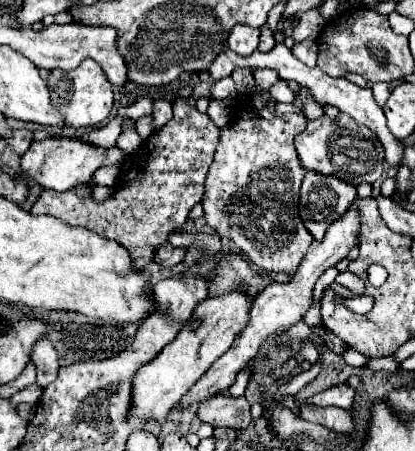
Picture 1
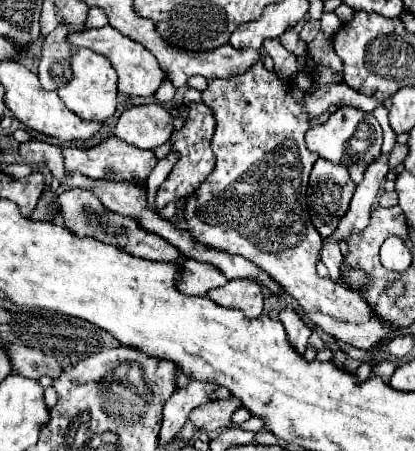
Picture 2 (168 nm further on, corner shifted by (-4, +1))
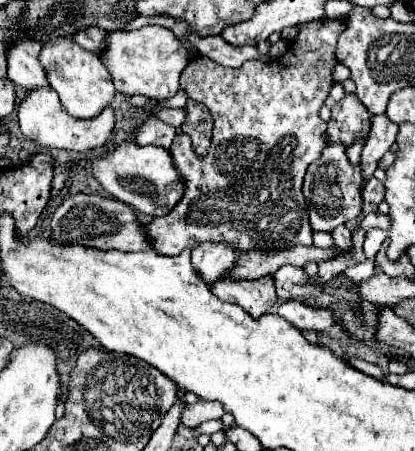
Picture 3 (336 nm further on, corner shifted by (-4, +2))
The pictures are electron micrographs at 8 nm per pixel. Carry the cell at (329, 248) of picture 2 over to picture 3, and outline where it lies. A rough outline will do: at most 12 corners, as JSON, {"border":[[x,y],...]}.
{"border":[[315,233],[313,245],[319,249],[335,249],[331,233]]}

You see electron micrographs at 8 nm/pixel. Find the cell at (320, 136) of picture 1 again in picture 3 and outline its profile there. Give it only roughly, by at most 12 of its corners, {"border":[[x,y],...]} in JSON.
{"border":[[353,95],[331,111],[325,139],[367,141],[371,113]]}

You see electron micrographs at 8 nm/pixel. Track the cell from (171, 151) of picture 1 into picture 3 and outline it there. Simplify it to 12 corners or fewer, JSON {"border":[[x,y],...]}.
{"border":[[189,99],[183,133],[199,157],[211,147],[213,117],[209,109]]}

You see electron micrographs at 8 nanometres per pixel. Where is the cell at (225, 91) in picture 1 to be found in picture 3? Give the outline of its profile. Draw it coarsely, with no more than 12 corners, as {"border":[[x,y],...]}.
{"border":[[165,27],[109,31],[97,53],[119,93],[179,91],[187,51]]}

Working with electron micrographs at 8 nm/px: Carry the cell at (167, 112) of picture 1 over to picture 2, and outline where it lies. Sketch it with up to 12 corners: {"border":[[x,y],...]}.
{"border":[[161,104],[133,106],[115,136],[153,150],[173,132],[173,116]]}

